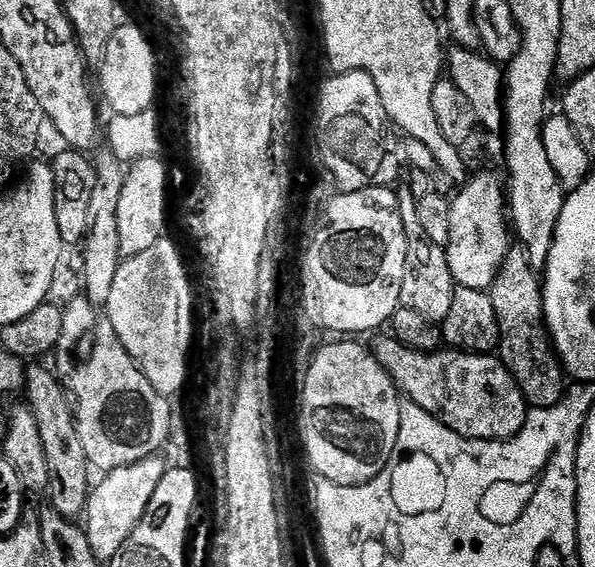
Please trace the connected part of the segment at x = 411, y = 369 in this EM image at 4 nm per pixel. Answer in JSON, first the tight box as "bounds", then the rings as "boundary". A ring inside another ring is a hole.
{"bounds":[373,337,529,439],"boundary":[[[394,337],[377,340],[375,347],[373,346],[373,354],[375,360],[384,367],[393,382],[395,382],[396,387],[399,388],[400,392],[402,392],[410,402],[421,405],[421,409],[425,409],[425,413],[437,417],[446,427],[453,429],[457,433],[461,433],[466,439],[511,439],[525,425],[529,410],[527,398],[521,393],[521,389],[517,385],[517,381],[509,373],[509,369],[494,354],[476,355],[470,351],[457,351],[454,349],[440,349],[434,353],[429,351],[415,351],[412,347],[405,346]]]}

